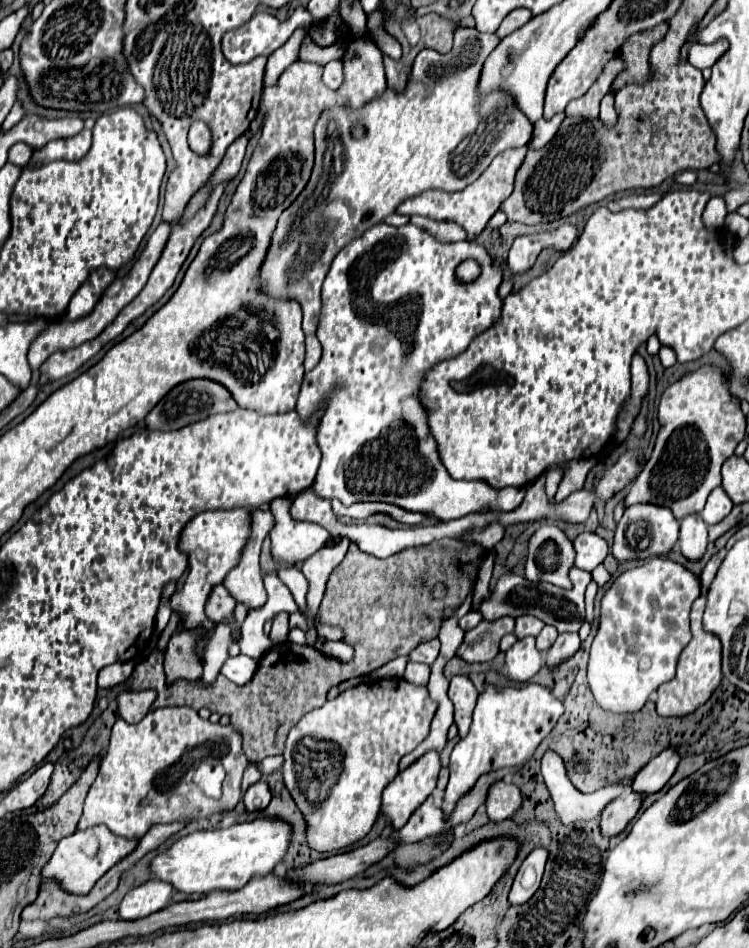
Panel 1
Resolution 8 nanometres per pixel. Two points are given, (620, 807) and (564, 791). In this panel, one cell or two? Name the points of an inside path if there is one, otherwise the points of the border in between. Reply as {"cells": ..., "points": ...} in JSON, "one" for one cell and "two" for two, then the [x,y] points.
{"cells":"two","points":[[599,819],[601,812],[605,809],[605,806],[607,806],[607,804],[609,804],[611,800],[618,798],[620,795],[624,793]]}

